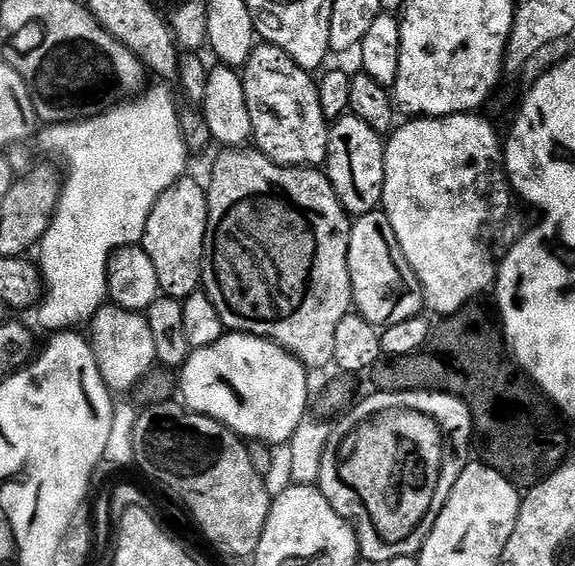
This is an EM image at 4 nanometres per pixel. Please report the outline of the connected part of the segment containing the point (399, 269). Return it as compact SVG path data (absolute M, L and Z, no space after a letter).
M362 214L353 221L348 245L348 267L352 280L352 300L355 309L374 327L387 328L421 317L426 299L420 277L406 260L394 236L387 214Z

